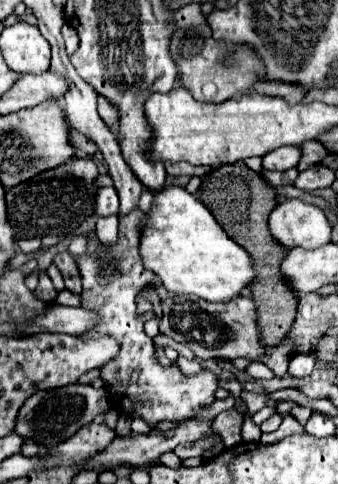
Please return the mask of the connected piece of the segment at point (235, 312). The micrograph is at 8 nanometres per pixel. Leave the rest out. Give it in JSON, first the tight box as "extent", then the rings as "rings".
{"extent":[161,294,265,360],"rings":[[[239,294],[227,304],[211,304],[197,296],[167,296],[161,300],[161,310],[161,334],[175,342],[185,342],[199,360],[235,360],[239,356],[257,358],[265,354],[265,348],[259,342],[259,328],[255,326],[255,302],[249,296]]]}

